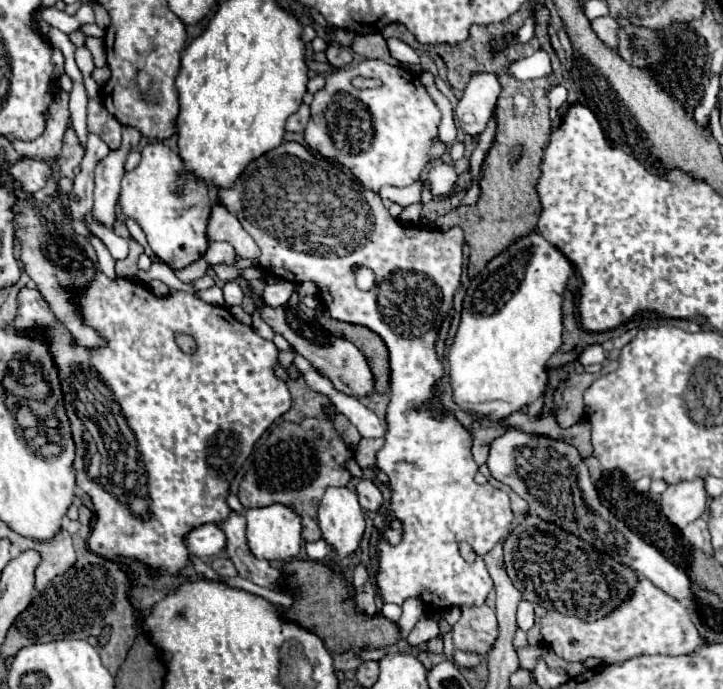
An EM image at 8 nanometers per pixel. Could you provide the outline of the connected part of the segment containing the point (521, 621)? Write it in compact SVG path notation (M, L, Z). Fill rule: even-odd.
M523 599L517 609L517 627L529 631L533 625L535 625L535 607Z

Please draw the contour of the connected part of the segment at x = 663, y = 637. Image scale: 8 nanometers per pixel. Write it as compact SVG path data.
M639 579L631 599L627 599L623 607L617 607L611 615L593 623L583 623L581 619L547 611L541 619L541 635L543 641L567 661L603 657L607 665L621 663L635 655L687 655L701 645L701 635L689 619L687 609L647 579Z

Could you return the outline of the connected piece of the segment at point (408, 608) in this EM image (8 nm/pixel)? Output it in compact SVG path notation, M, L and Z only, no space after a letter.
M407 599L403 603L403 615L399 619L399 629L401 629L401 635L407 637L409 631L413 629L413 625L425 617L425 605L423 601L419 599Z

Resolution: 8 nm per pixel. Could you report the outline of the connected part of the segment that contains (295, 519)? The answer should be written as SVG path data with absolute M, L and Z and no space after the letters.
M231 493L227 497L227 503L229 507L243 515L247 519L247 543L251 547L251 553L259 559L267 559L267 561L289 561L293 557L297 557L299 549L301 549L301 531L303 531L303 525L301 525L301 517L287 505L281 505L281 503L273 503L273 505L267 505L267 507L257 507L257 509L245 509L239 499Z

